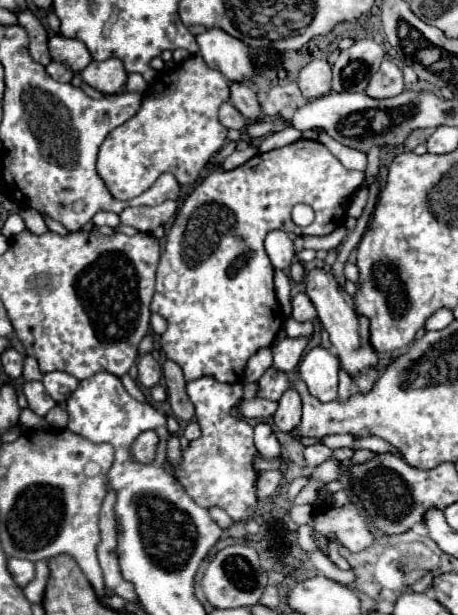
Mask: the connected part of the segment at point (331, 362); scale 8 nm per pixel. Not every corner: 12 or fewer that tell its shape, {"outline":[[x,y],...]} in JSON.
{"outline":[[323,347],[299,365],[309,393],[323,403],[337,399],[339,359]]}

